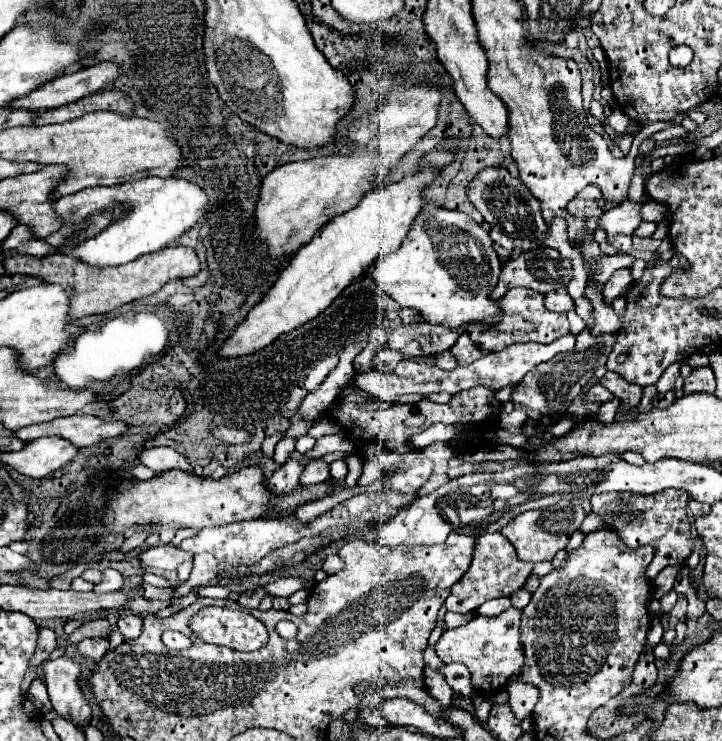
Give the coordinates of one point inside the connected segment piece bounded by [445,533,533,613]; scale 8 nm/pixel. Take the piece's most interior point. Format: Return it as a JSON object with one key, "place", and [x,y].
{"place":[496,571]}

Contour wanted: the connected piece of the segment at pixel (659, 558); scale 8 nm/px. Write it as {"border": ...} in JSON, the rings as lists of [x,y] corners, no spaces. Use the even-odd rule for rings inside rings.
{"border":[[[667,489],[661,493],[655,493],[653,497],[649,495],[639,495],[639,493],[601,493],[601,495],[593,495],[591,497],[591,507],[595,513],[599,513],[603,517],[603,527],[609,529],[617,529],[619,537],[629,545],[629,547],[639,547],[643,543],[649,543],[657,549],[653,563],[647,569],[647,577],[655,579],[657,573],[661,569],[665,569],[667,565],[673,565],[677,561],[685,561],[691,555],[691,537],[689,537],[689,517],[687,517],[687,501],[689,495],[681,493],[677,489]]]}

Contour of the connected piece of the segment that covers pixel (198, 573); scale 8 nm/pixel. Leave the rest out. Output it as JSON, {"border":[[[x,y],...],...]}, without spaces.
{"border":[[[201,553],[194,556],[193,569],[187,584],[182,585],[176,589],[176,596],[172,598],[171,602],[175,603],[183,596],[187,595],[195,586],[207,584],[212,579],[216,578],[216,559],[210,553]]]}

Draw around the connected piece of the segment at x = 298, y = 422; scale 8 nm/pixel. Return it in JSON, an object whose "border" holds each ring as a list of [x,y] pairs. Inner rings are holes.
{"border":[[[295,419],[293,421],[293,425],[285,431],[285,437],[303,437],[303,435],[307,435],[307,431],[311,429],[311,425],[313,423],[307,423],[307,421],[303,421],[303,419]]]}

